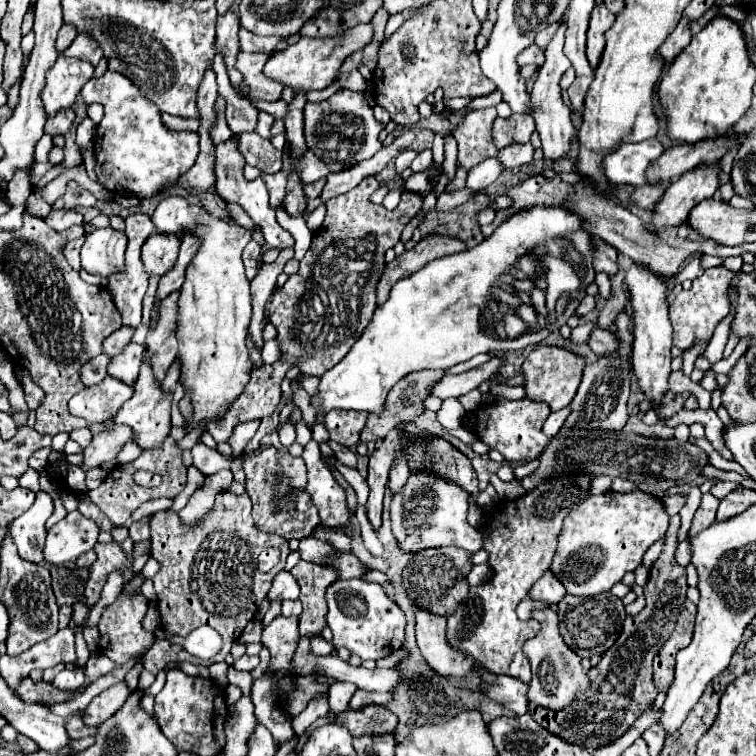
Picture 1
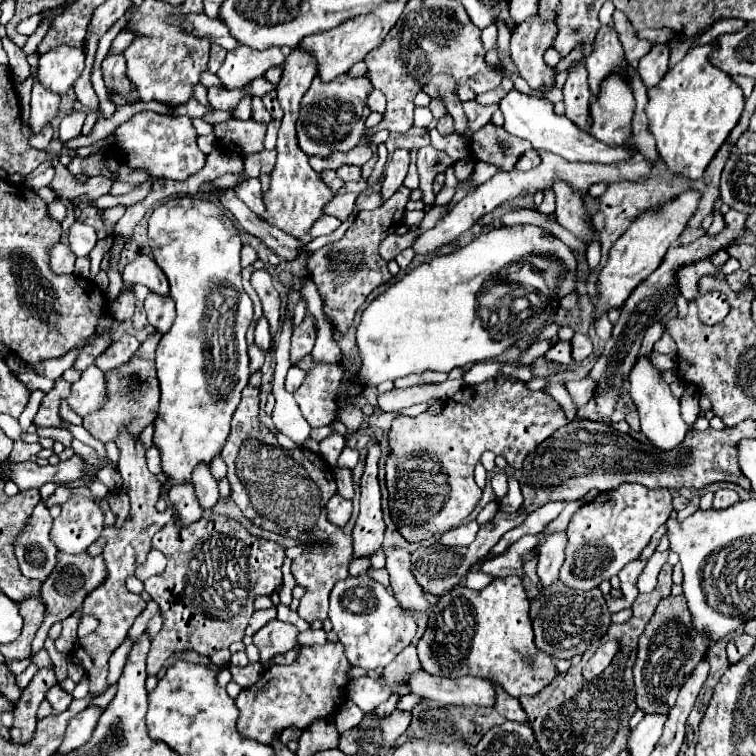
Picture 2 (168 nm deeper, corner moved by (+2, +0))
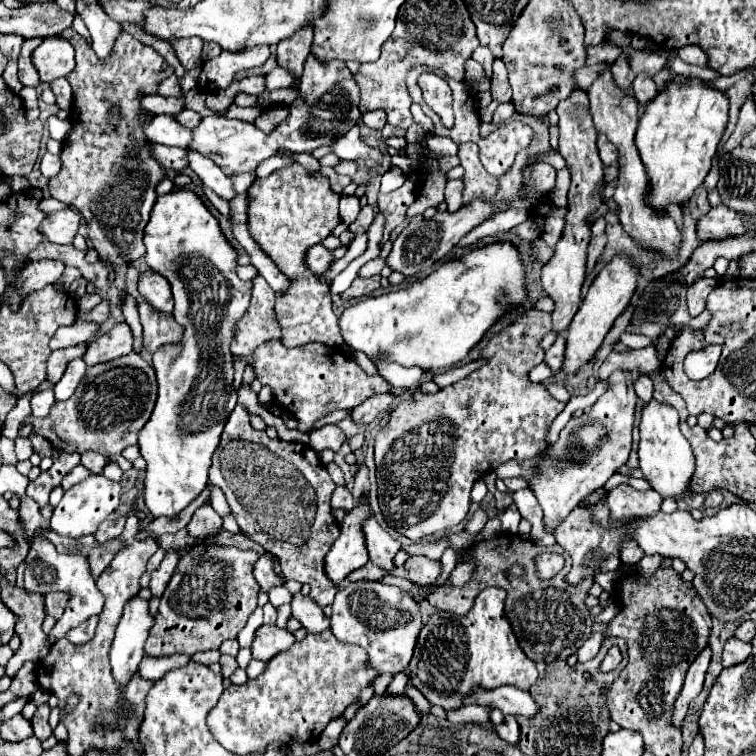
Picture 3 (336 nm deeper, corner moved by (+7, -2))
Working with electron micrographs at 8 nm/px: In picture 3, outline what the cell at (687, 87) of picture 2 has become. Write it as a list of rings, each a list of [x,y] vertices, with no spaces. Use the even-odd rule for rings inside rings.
[[[673,77],[665,91],[647,103],[639,119],[635,145],[649,179],[647,203],[657,213],[665,213],[667,205],[683,205],[703,185],[711,159],[723,137],[729,113],[729,99],[717,89],[705,87],[699,79]]]

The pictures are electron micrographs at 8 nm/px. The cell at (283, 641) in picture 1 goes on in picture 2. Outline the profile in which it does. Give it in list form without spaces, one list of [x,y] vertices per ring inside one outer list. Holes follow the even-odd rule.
[[[278,619],[270,621],[264,625],[256,635],[254,635],[254,645],[260,649],[260,663],[264,667],[272,665],[272,659],[278,653],[286,653],[298,645],[296,641],[298,629],[290,623],[282,623]]]

